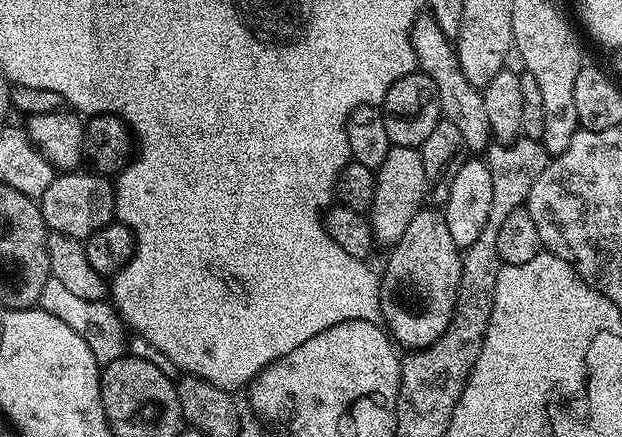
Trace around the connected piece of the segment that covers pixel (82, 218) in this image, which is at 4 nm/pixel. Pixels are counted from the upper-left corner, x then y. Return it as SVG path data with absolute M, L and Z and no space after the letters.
M65 170L54 175L51 186L39 197L41 217L49 232L67 234L71 238L85 241L95 230L114 223L117 211L115 184L108 175L88 170Z

